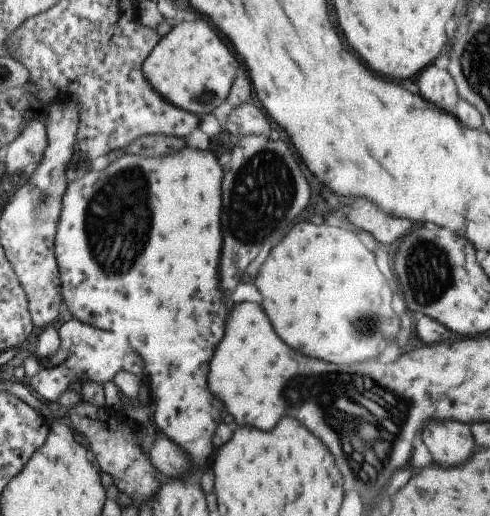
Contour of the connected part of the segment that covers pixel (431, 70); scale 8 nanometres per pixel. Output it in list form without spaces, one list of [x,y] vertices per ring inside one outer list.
[[[429,65],[417,75],[415,85],[417,85],[417,93],[423,99],[427,99],[427,103],[439,107],[441,111],[453,113],[453,107],[457,103],[457,93],[447,71]]]

